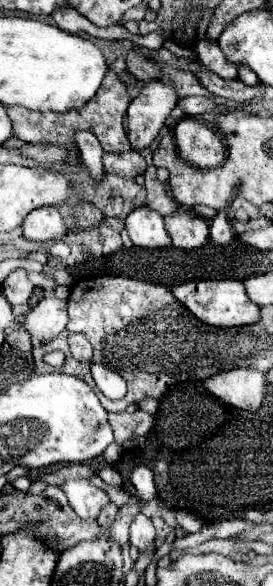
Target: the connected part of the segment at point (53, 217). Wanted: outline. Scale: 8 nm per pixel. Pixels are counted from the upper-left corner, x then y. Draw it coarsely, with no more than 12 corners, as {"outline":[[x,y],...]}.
{"outline":[[55,206],[33,210],[23,222],[27,240],[61,240],[67,224]]}

